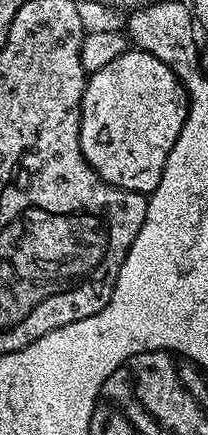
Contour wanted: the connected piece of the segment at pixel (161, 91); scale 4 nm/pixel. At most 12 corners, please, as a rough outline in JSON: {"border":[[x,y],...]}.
{"border":[[130,50],[88,73],[81,149],[111,186],[159,186],[185,85]]}

